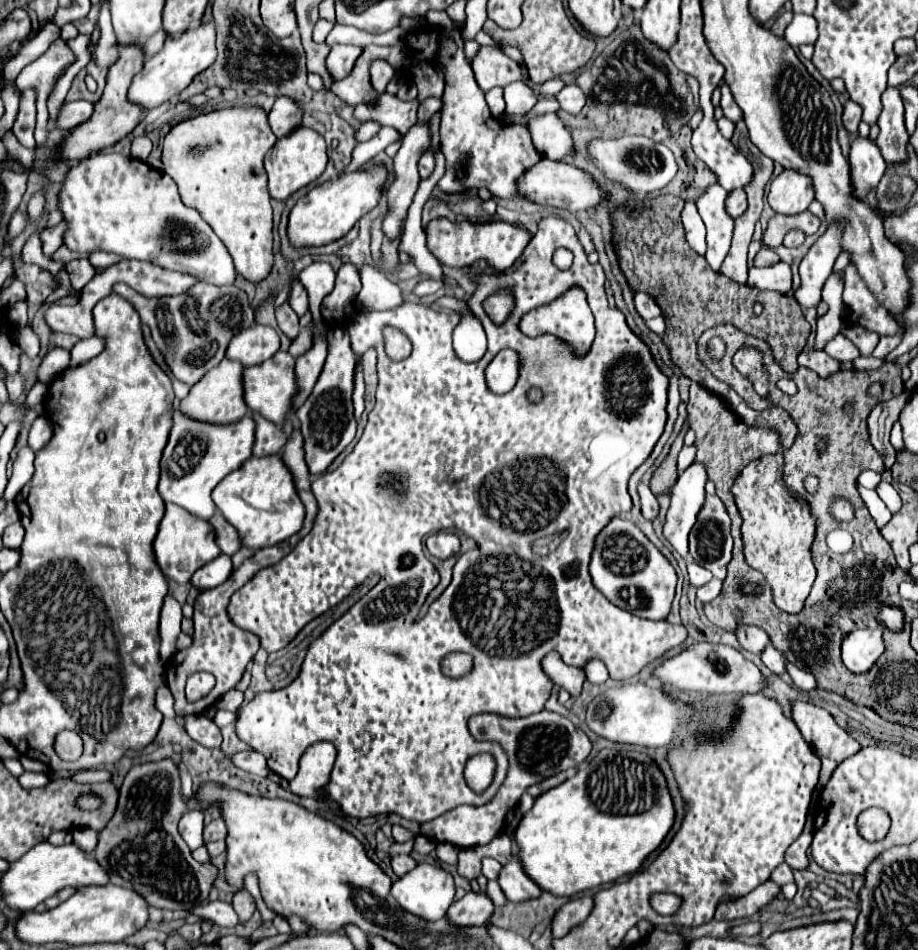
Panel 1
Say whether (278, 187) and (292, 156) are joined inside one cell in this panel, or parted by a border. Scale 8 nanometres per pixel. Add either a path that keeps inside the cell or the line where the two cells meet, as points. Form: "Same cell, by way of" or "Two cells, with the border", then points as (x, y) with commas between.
Same cell, by way of (287, 170)

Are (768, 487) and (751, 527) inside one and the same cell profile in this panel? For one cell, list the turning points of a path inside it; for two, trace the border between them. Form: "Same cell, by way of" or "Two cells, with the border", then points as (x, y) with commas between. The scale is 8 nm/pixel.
Same cell, by way of (760, 494), (756, 526)

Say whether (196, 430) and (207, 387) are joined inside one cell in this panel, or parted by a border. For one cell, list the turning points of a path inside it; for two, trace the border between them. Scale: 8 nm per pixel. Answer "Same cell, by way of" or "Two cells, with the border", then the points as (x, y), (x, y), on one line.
Two cells, with the border (177, 407), (186, 416), (192, 417), (194, 420), (221, 425), (240, 421), (245, 415), (250, 413)

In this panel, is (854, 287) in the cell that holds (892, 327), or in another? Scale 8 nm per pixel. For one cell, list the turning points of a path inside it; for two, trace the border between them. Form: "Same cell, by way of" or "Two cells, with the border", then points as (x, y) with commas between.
Same cell, by way of (867, 309)

